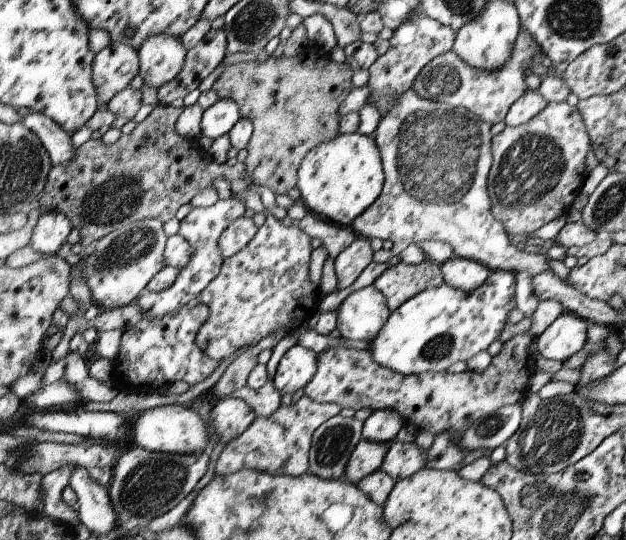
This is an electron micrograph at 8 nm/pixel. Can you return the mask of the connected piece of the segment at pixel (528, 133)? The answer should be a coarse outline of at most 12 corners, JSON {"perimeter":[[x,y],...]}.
{"perimeter":[[547,102],[491,139],[510,237],[565,215],[589,171],[579,109]]}

